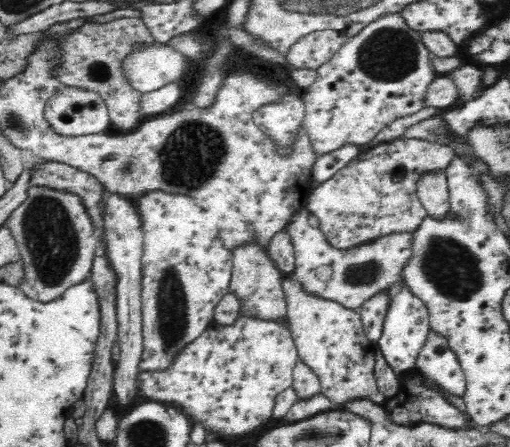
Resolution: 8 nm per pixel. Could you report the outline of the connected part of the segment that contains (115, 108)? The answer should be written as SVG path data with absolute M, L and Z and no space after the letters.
M122 17L104 23L89 21L72 35L64 37L62 41L64 63L55 72L67 87L78 87L98 94L108 109L110 122L126 131L132 131L146 121L138 114L142 94L132 90L130 84L126 84L124 80L124 73L119 71L121 59L138 42L154 42L152 34L140 18Z

